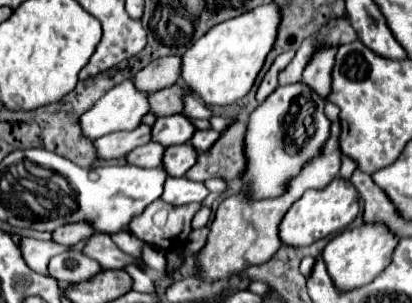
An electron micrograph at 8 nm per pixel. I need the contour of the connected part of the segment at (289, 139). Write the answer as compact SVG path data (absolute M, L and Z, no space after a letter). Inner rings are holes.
M307 83L279 85L253 113L245 135L247 169L243 175L243 187L251 197L275 197L281 195L291 177L313 159L329 137L331 121L323 113L325 99L321 99Z

